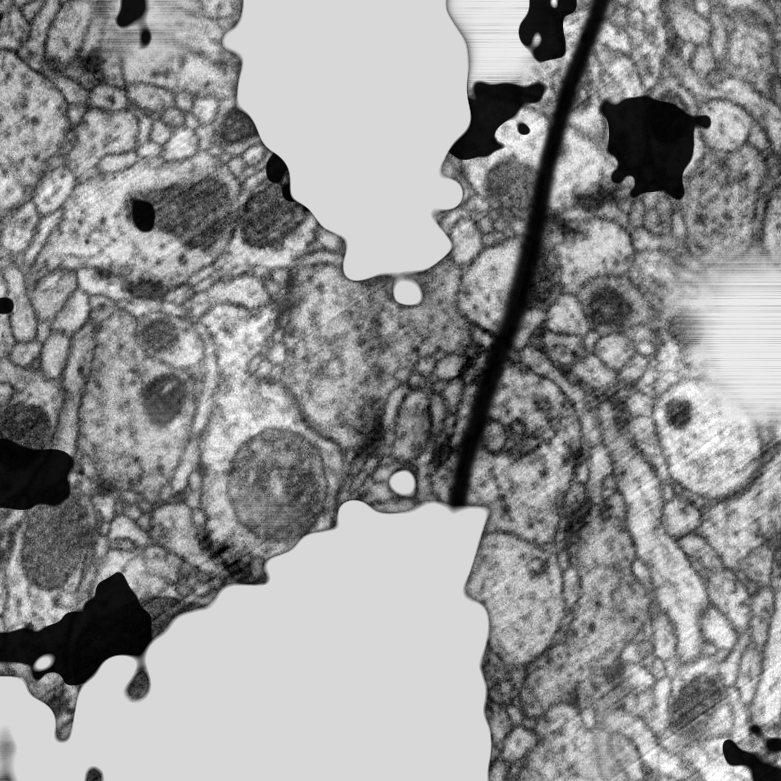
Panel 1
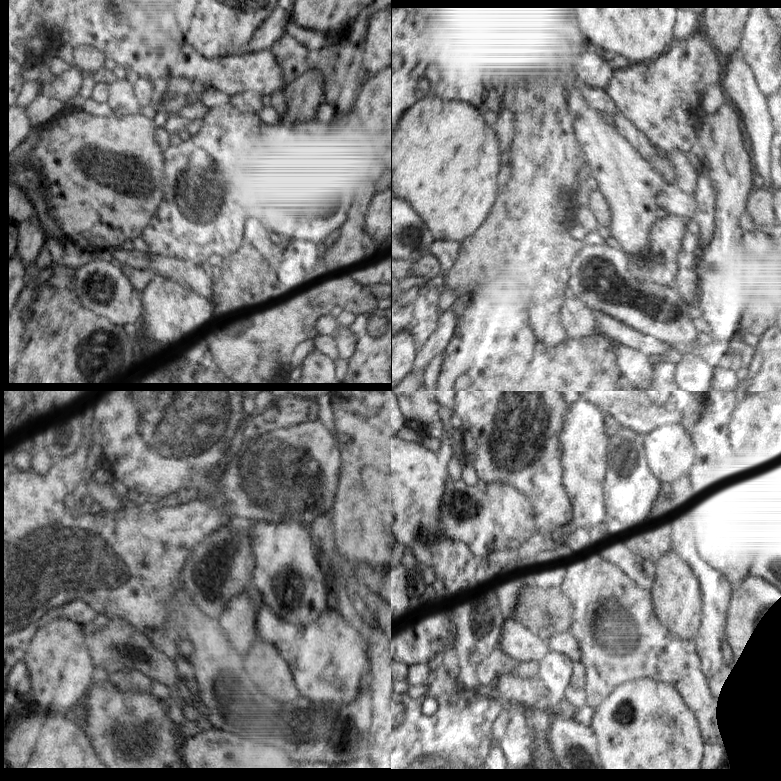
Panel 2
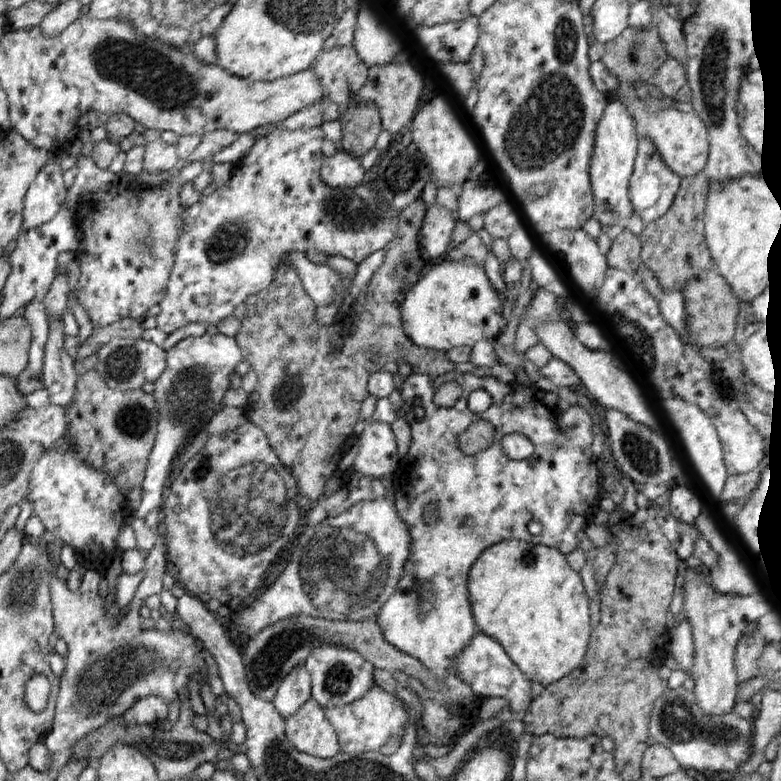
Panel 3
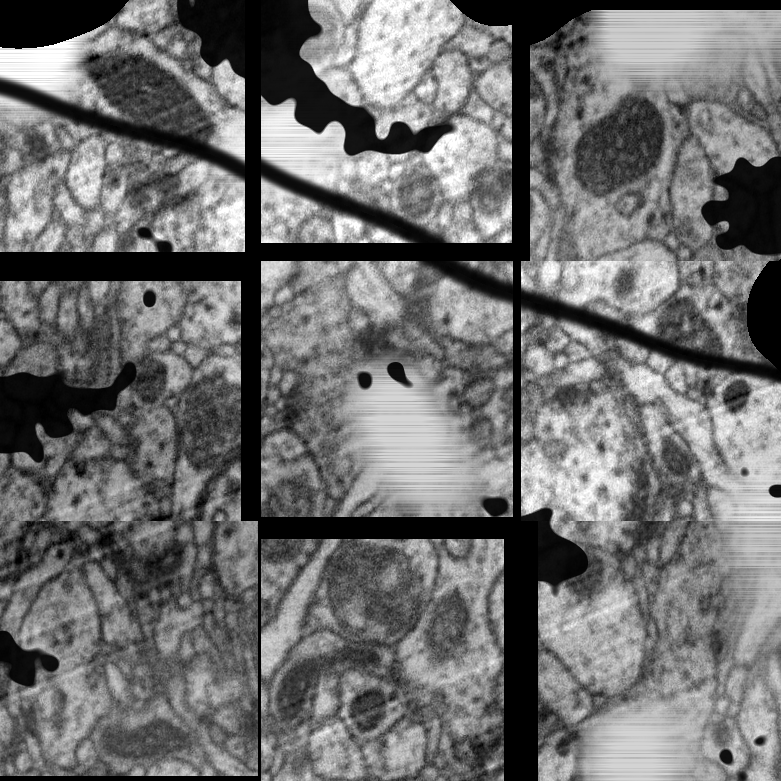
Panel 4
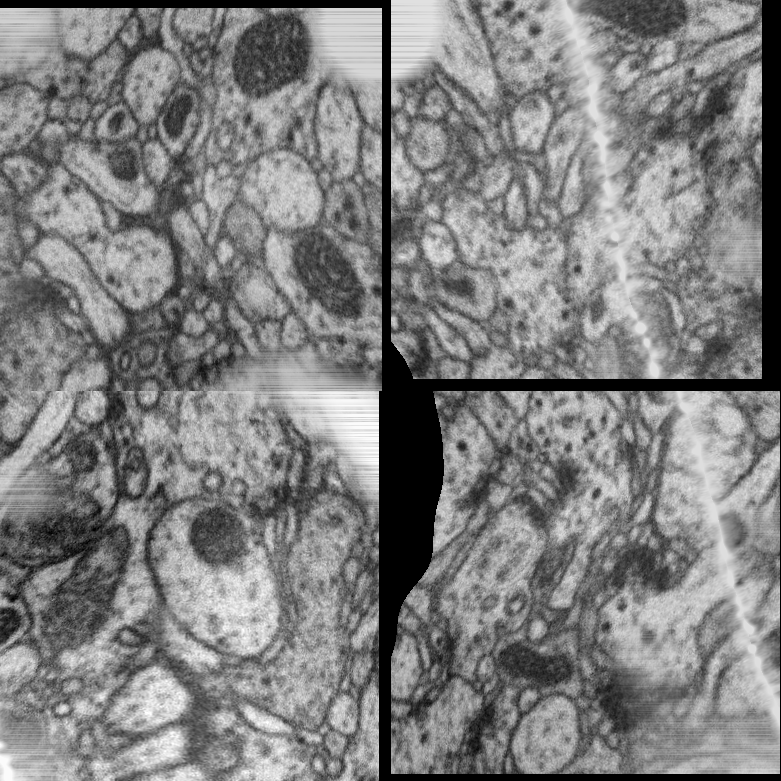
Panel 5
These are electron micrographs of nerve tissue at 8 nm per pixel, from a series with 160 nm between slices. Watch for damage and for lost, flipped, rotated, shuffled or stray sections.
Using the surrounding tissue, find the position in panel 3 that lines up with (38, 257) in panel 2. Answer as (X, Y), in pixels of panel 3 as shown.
(55, 343)

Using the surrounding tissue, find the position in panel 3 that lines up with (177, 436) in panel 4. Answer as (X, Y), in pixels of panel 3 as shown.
(153, 416)

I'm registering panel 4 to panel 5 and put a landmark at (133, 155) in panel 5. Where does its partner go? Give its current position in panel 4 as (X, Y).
(441, 226)

